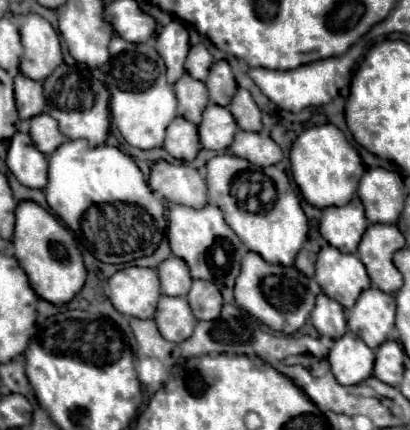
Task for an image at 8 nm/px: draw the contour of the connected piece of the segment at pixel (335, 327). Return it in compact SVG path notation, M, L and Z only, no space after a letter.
M324 293L316 297L316 307L312 309L310 319L320 335L340 339L346 333L344 307L338 301L332 301L330 297L326 297Z

